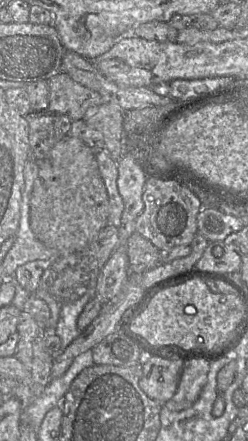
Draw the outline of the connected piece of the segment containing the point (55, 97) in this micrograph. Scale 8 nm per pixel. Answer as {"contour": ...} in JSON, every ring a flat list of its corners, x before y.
{"contour":[[60,72,47,80,49,104,46,112,67,115,72,121,84,119,104,103,101,95]]}

